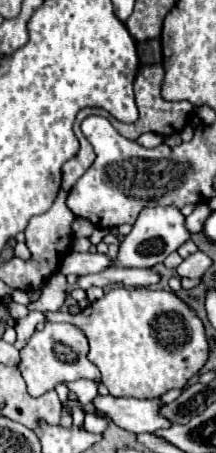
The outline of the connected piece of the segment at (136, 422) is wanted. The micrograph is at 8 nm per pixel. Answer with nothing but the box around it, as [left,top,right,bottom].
[94,394,170,434]

